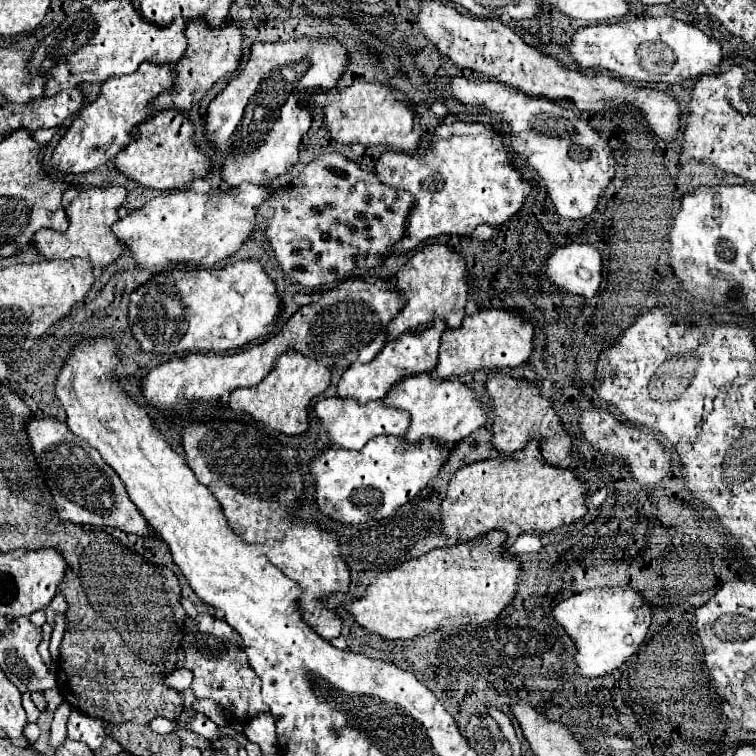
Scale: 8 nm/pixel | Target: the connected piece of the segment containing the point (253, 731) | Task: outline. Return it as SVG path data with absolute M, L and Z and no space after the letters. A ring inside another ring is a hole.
M271 715L255 717L255 721L245 727L245 735L251 743L255 741L265 755L277 755L277 737Z

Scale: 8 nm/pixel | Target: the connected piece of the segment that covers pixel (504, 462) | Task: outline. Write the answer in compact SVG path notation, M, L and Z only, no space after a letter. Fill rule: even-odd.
M529 441L523 449L511 455L497 455L455 471L443 499L443 535L449 541L469 541L477 535L487 533L489 529L501 529L507 533L507 543L511 545L521 533L545 533L581 519L587 513L585 491L587 487L577 479L575 473L547 465L539 453L539 443Z

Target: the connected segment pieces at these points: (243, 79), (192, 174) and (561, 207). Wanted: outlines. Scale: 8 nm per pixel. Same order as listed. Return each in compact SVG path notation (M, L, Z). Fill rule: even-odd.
M299 39L285 43L263 43L255 41L251 45L251 57L245 69L229 81L229 85L209 103L205 115L205 139L223 155L225 163L221 167L221 181L229 187L239 187L241 183L267 185L281 173L287 173L299 155L299 145L303 135L311 127L309 109L301 105L303 91L313 91L319 83L337 83L347 65L347 51L335 39Z
M159 111L149 121L143 121L135 131L137 139L123 147L115 157L115 169L143 187L157 191L187 189L193 179L205 177L211 169L211 159L203 155L193 141L193 125L179 111Z
M447 75L443 81L449 85L447 89L459 103L485 107L509 123L513 131L513 149L541 175L547 185L547 193L561 217L581 219L593 213L603 189L615 175L615 159L607 141L603 141L587 121L545 97L529 97L495 81L469 81L465 77Z

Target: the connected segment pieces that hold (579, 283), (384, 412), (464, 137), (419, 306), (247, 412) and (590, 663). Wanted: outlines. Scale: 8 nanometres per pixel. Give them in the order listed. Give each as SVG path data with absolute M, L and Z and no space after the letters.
M555 245L545 259L545 275L561 291L591 299L601 283L601 255L591 245Z
M339 397L321 399L313 405L313 415L317 417L321 429L329 435L331 447L335 449L361 449L369 439L379 435L399 437L407 431L407 413L399 409L387 409L379 401L369 401L367 405L355 405L355 401L339 401Z
M463 121L441 123L431 137L431 145L423 151L383 153L375 163L375 175L383 185L409 191L415 197L415 203L407 217L407 235L415 243L423 243L439 235L471 235L481 223L497 227L513 217L521 209L525 197L531 193L531 185L523 181L519 173L509 165L501 135L497 135L491 127Z
M435 243L427 245L423 251L415 253L407 265L403 265L397 273L397 291L405 299L405 307L397 313L397 317L387 327L387 341L401 337L405 331L421 331L433 325L439 317L447 323L449 329L459 329L465 317L467 303L467 283L465 283L465 261L449 247Z
M283 353L275 367L271 369L271 373L257 385L257 387L251 387L251 389L235 389L235 393L231 393L231 399L229 399L229 409L233 411L237 416L244 415L244 420L253 421L260 427L268 427L269 429L275 429L283 435L301 435L309 429L309 407L311 407L311 401L321 395L327 387L331 385L331 371L329 367L325 365L319 365L315 361L311 361L309 357L303 357L299 353Z
M605 587L589 589L585 593L575 593L553 607L553 619L575 643L575 673L583 679L601 677L617 669L629 655L637 651L647 635L651 623L649 607L631 587Z

